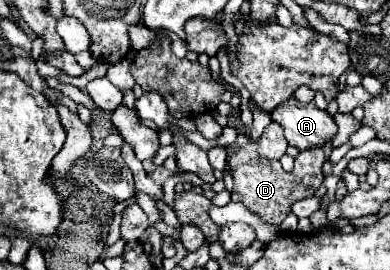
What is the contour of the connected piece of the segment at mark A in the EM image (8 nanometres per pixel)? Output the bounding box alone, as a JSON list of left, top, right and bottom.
[271,97,337,151]

